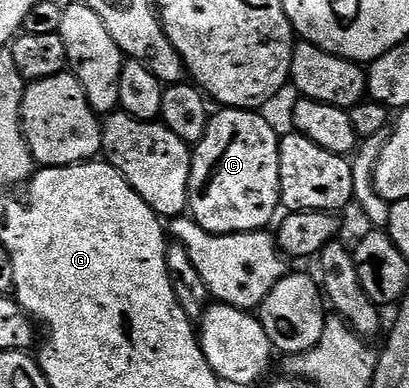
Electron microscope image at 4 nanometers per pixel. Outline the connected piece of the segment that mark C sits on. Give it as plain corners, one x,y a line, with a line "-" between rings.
219,108
210,118
208,131
204,135
204,139
200,139
197,145
193,146
188,213
197,225
204,227
204,231
208,231
209,233
257,233
265,230
267,228
266,224
268,224
277,213
277,217
279,216
280,202
282,199
282,192
280,191
280,151
278,150
280,133
277,133
277,131
261,117
262,115
261,112
248,109

